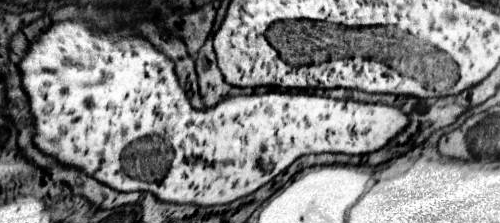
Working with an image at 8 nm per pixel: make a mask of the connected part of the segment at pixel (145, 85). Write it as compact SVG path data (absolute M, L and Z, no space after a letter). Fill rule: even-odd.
M60 22L54 24L46 34L42 34L36 42L30 44L28 58L22 60L22 74L24 74L24 90L30 98L30 110L36 118L36 136L34 142L42 152L48 152L56 160L68 166L82 168L88 176L94 176L102 184L122 190L122 192L152 192L158 200L162 202L172 202L172 204L196 204L196 206L216 206L216 204L228 204L232 200L238 200L242 196L252 194L266 182L270 182L274 176L284 172L296 158L306 156L306 154L320 154L320 152L342 152L342 154L370 154L382 146L388 144L390 138L394 138L404 126L406 126L406 116L394 106L386 104L364 104L364 102L352 102L352 100L334 100L328 96L318 96L318 94L306 94L306 92L264 92L264 94L250 94L250 96L234 96L234 98L224 98L216 106L208 110L196 110L190 106L188 96L184 88L178 84L178 78L174 74L174 64L166 60L156 48L140 40L132 32L122 32L122 34L96 35L92 34L90 26L82 25L84 22Z

